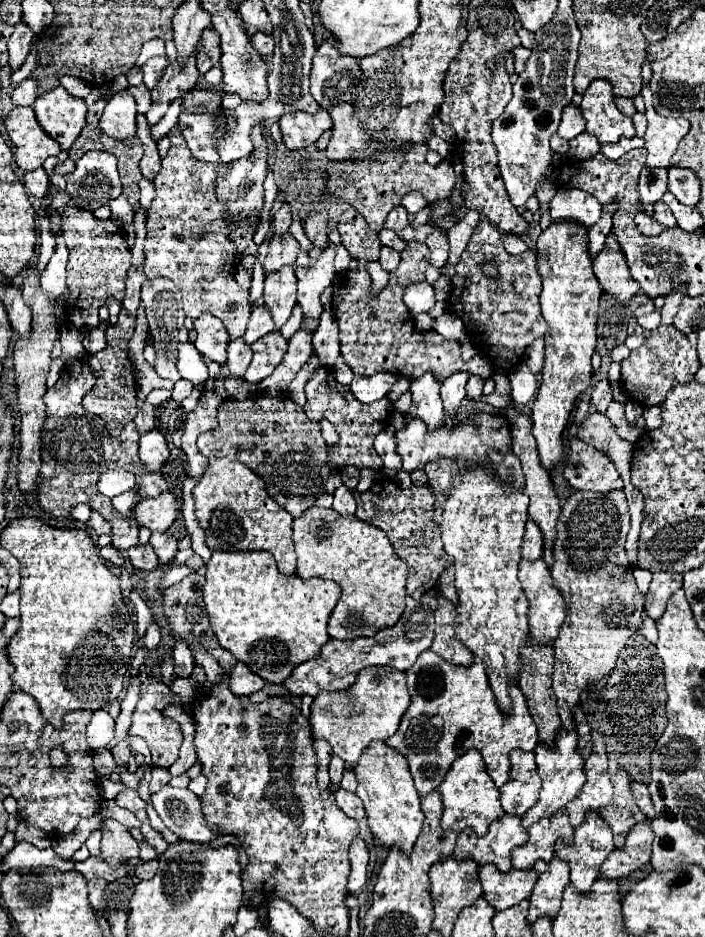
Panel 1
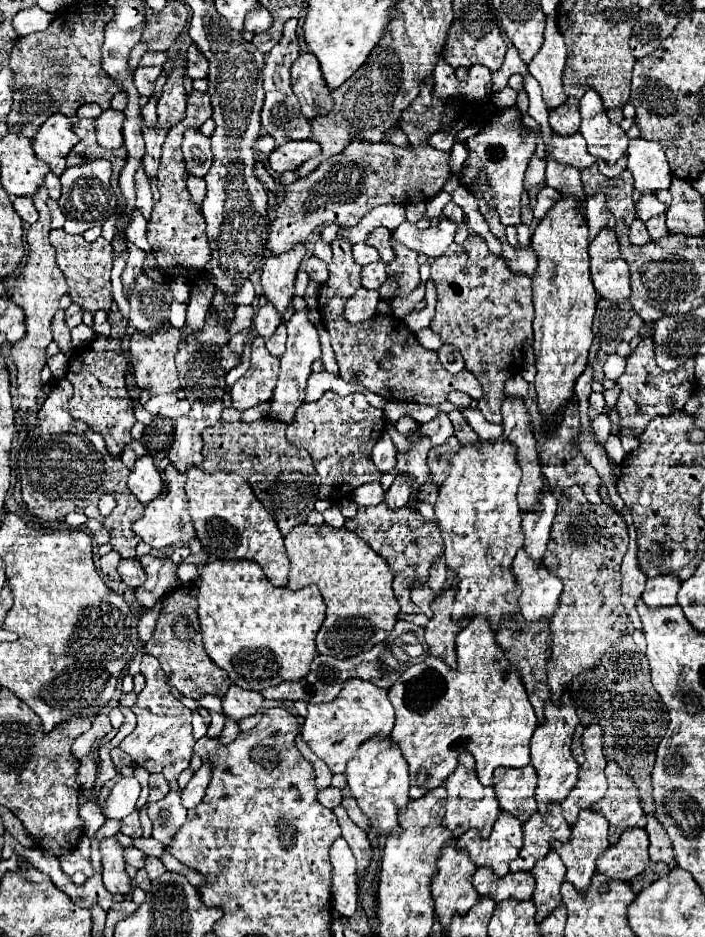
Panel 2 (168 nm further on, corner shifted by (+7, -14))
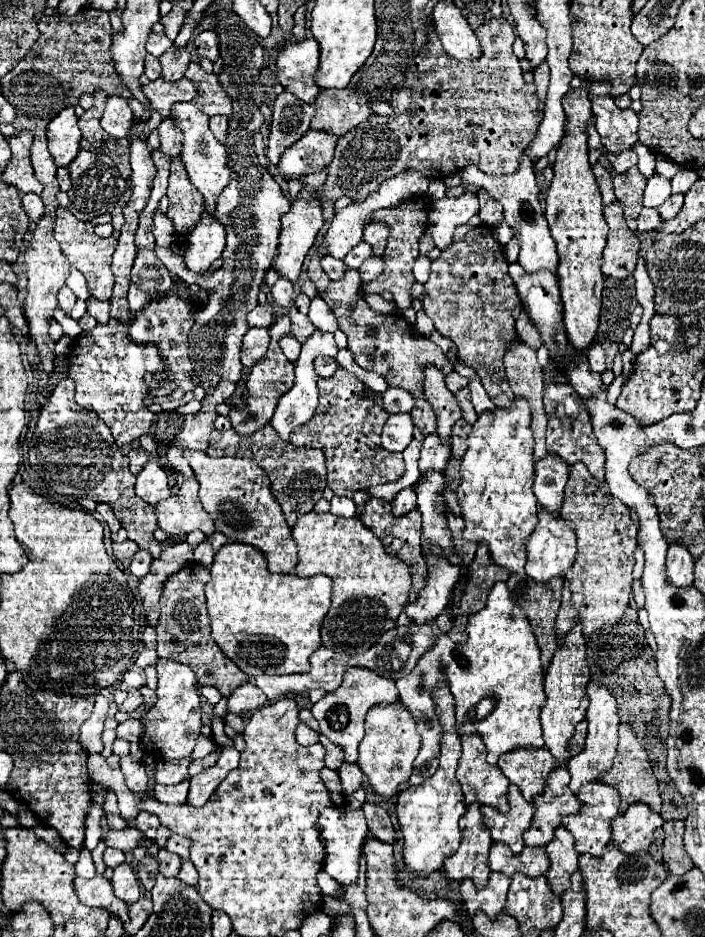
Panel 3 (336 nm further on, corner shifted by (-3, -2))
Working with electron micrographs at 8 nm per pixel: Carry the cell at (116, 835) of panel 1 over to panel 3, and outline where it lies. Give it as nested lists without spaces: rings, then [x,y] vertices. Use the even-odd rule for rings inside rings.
[[[123,862],[115,868],[113,872],[113,878],[111,878],[111,884],[113,884],[113,890],[117,894],[117,898],[133,904],[139,900],[141,896],[141,886],[139,886],[139,878],[133,870],[133,866],[129,862]]]

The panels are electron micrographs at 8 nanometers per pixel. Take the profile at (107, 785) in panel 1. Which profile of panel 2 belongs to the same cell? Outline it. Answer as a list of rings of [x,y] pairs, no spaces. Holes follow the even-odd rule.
[[[135,776],[119,778],[107,798],[105,816],[107,818],[125,818],[135,810],[135,800],[139,798],[139,782]]]

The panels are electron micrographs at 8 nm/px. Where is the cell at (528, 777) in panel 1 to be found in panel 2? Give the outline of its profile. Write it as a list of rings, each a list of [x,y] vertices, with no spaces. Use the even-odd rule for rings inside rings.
[[[531,764],[525,768],[497,768],[493,774],[493,788],[501,810],[515,814],[521,822],[527,822],[527,818],[537,812],[537,774]]]

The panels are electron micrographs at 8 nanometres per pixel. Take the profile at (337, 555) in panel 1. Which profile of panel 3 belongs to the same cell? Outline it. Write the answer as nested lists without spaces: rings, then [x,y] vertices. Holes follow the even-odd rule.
[[[305,514],[293,528],[299,546],[299,576],[327,574],[333,578],[333,602],[321,626],[323,646],[345,654],[357,654],[371,648],[383,632],[397,626],[397,616],[407,604],[411,574],[409,566],[387,554],[381,540],[355,516],[341,518],[327,514]]]

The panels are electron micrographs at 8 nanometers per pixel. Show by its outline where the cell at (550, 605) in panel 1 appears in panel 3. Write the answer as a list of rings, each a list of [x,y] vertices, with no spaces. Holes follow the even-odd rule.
[[[543,508],[539,510],[539,522],[525,546],[527,546],[525,570],[527,570],[527,576],[533,578],[537,584],[545,584],[555,576],[565,576],[565,572],[569,570],[569,566],[573,564],[573,558],[577,554],[573,528],[567,522],[563,522],[559,516],[553,516]]]

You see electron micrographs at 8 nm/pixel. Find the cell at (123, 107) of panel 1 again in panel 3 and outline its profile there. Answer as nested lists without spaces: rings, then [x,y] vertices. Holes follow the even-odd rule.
[[[113,96],[107,100],[105,114],[101,118],[101,126],[105,132],[109,132],[113,138],[125,138],[129,136],[129,128],[133,124],[133,112],[125,98]]]

